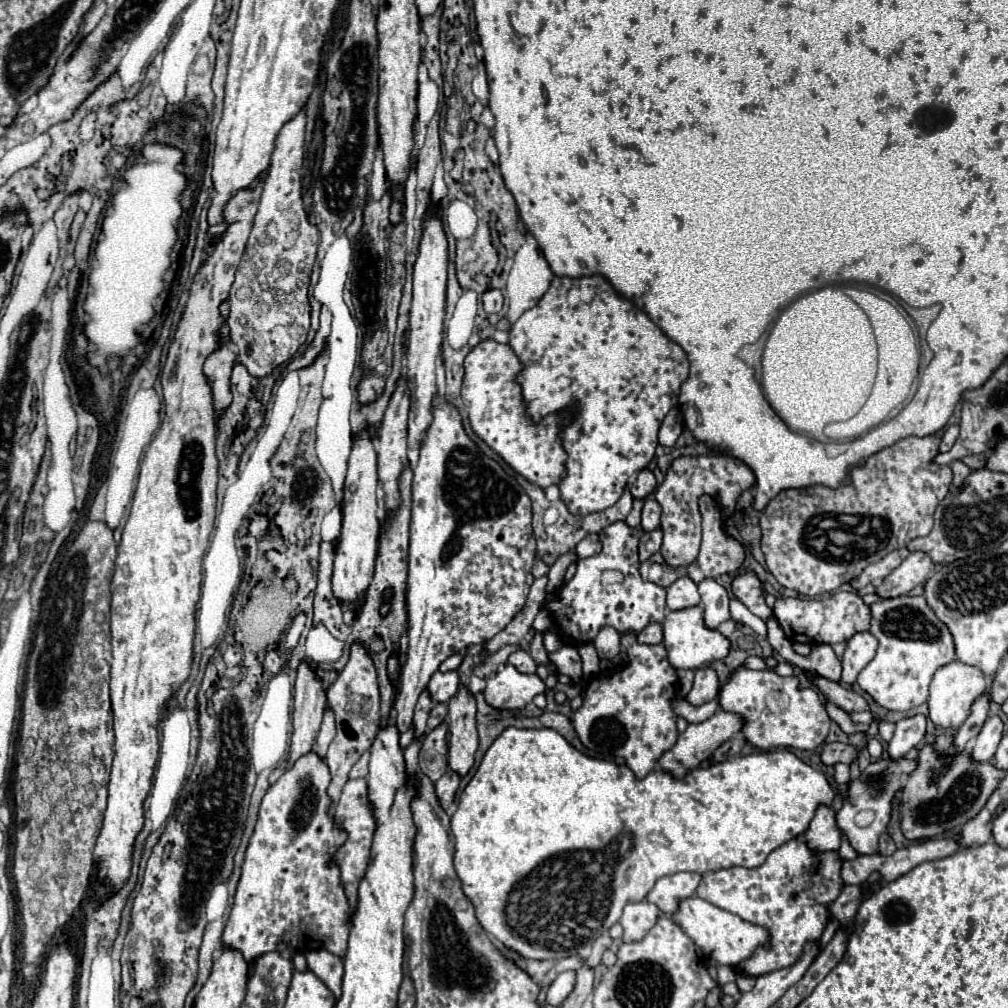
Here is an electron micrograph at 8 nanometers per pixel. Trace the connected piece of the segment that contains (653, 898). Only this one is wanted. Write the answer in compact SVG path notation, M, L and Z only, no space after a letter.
M674 873L674 875L662 877L646 895L646 901L654 903L662 913L674 915L680 901L696 893L700 879L702 879L700 873Z

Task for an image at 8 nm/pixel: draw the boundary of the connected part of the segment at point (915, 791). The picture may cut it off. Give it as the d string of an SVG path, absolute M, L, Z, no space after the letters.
M924 747L918 757L920 765L918 769L908 777L908 783L902 791L904 799L904 815L902 815L902 833L910 841L918 839L936 839L936 837L950 837L956 833L966 821L974 819L980 809L986 805L988 797L994 793L998 783L1004 779L1006 771L1000 771L992 767L992 763L976 763L970 759L970 755L964 751L958 757L948 759L950 769L932 781L932 775L940 769L944 763L940 757L936 757L934 747Z

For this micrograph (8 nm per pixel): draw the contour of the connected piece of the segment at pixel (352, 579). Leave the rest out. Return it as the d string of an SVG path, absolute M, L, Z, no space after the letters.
M362 429L358 435L354 435L352 441L352 453L348 459L348 475L344 483L344 501L342 501L342 533L340 541L336 545L336 557L334 557L334 575L332 575L332 587L334 595L344 601L352 601L356 609L362 605L362 597L366 587L372 581L374 575L374 561L378 551L378 535L380 535L380 521L376 517L376 451L372 445L370 429Z

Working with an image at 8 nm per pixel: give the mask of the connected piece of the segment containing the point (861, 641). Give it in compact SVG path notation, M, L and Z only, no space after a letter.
M864 631L864 633L856 633L844 651L842 657L842 683L854 683L856 675L870 663L870 659L876 655L878 649L878 641L876 637L872 637L872 633Z

